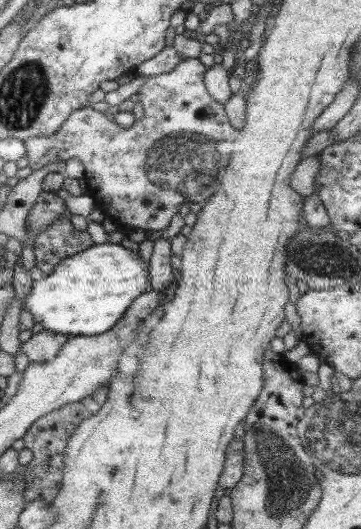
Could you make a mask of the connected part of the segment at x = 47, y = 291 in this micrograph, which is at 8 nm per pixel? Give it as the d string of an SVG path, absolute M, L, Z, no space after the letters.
M94 244L63 260L53 274L33 281L25 306L44 330L74 336L100 335L124 318L125 311L139 295L147 292L147 272L143 258L121 244Z

